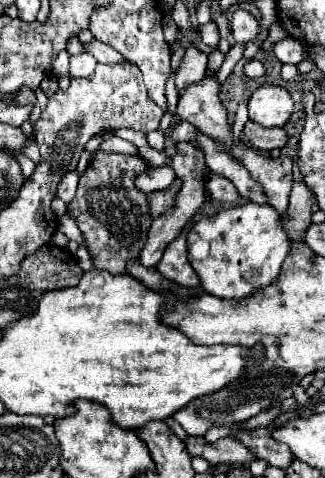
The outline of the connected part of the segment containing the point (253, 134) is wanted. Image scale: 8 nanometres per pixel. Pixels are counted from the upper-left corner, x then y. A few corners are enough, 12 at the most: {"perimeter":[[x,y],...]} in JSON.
{"perimeter":[[255,121],[243,127],[255,151],[283,149],[289,139],[281,127],[263,129]]}

